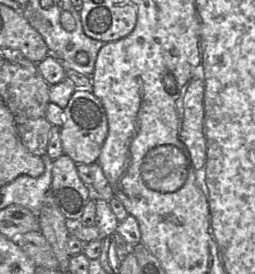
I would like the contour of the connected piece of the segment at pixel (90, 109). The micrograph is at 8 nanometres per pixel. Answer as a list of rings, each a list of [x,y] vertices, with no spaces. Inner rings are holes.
[[[76,89],[63,109],[63,125],[60,137],[64,154],[76,164],[92,165],[98,162],[103,143],[108,135],[105,108],[92,91]]]

